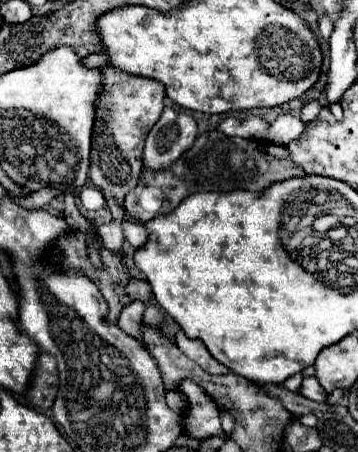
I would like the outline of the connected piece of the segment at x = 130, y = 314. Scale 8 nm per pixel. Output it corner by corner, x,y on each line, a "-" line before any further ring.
135,300
131,302
129,306
123,308
119,320
117,320
117,326
123,330
123,332
129,332
129,336
137,338
143,342
143,332
141,332
141,316
143,316
143,310
145,310
145,304
141,300

